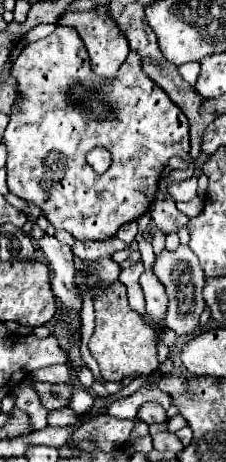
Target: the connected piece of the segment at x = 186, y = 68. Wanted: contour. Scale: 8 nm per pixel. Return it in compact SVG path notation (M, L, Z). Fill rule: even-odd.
M198 62L182 64L182 66L180 66L180 74L182 74L182 78L184 78L186 82L196 84L196 80L198 80L198 76L200 76L200 64L198 64Z

